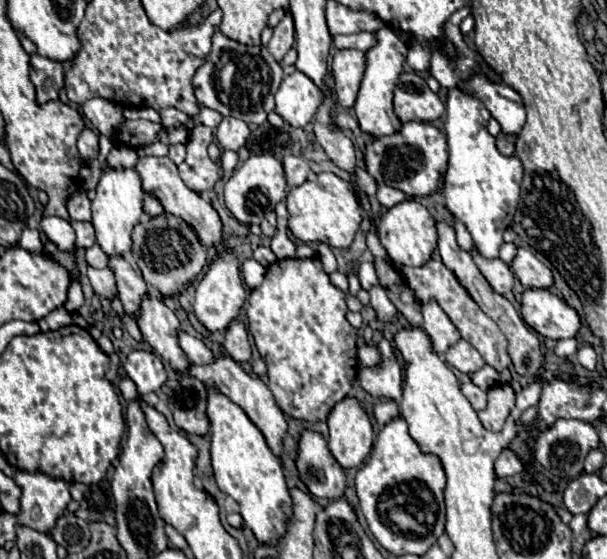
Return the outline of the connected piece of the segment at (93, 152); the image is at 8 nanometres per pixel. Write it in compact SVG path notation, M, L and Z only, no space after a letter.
M83 128L83 132L77 138L77 148L79 148L79 154L83 156L85 162L97 158L97 152L99 152L99 138L97 138L97 134L93 134L91 128Z

